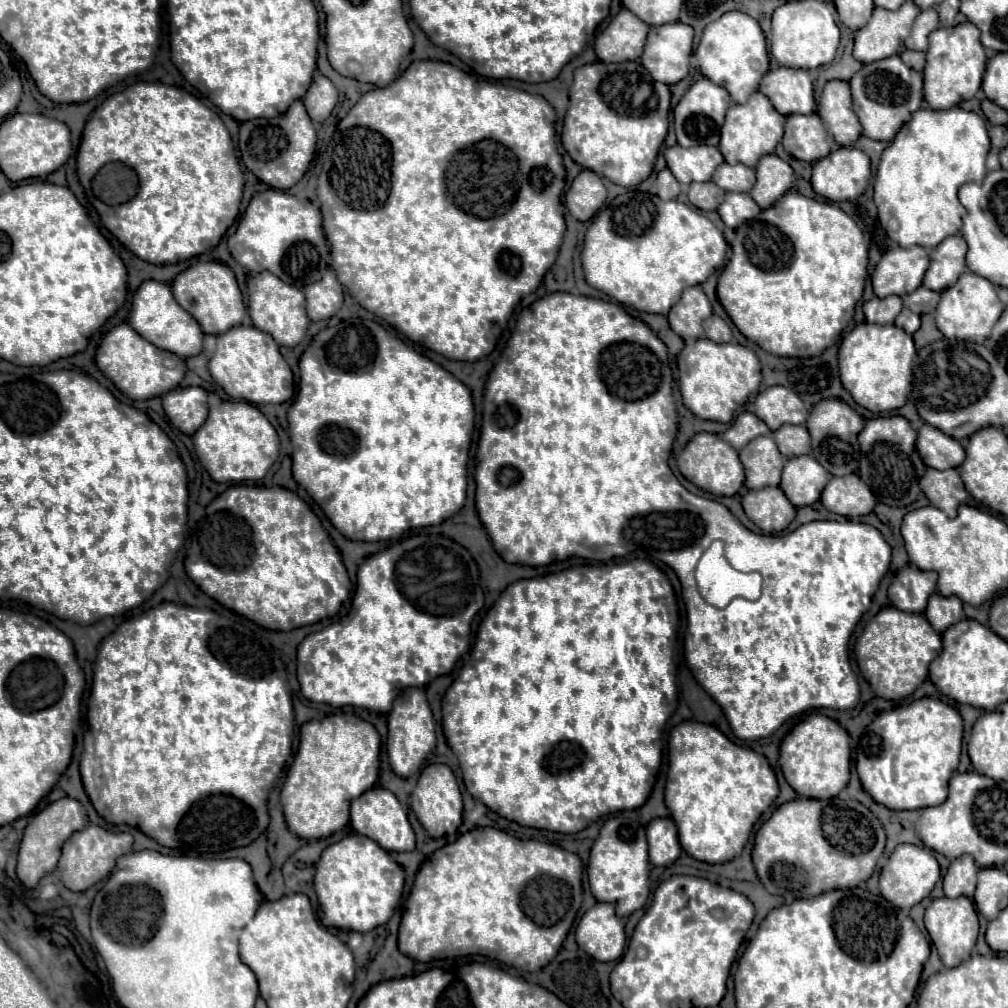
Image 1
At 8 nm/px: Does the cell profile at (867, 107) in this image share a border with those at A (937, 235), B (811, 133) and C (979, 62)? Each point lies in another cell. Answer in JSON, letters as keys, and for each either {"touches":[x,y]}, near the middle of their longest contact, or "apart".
{"A":{"touches":[905,122]},"B":"apart","C":{"touches":[922,88]}}

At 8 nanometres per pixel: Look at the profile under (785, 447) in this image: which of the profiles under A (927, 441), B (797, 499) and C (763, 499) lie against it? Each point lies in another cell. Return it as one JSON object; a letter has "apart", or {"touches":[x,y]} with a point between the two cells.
{"A":"apart","B":{"touches":[798,455]},"C":"apart"}

